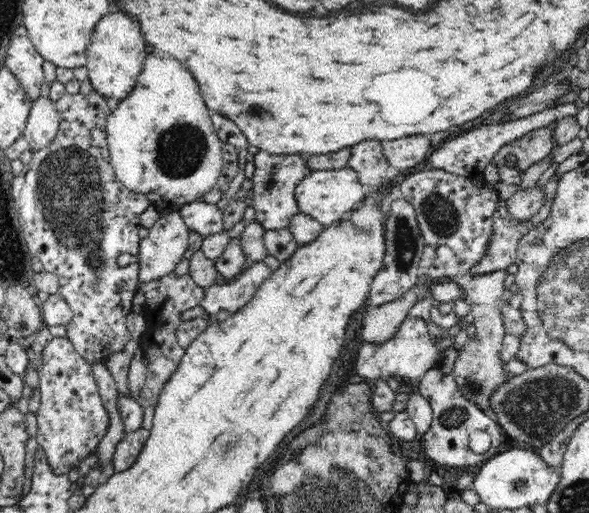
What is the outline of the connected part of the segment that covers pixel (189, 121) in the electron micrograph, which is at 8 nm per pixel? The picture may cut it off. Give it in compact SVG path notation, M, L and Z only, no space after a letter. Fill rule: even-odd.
M147 53L135 88L125 100L113 105L112 112L107 116L106 134L115 175L123 186L136 194L145 195L151 203L163 199L176 209L185 203L197 202L213 189L224 167L224 143L217 138L211 112L201 97L201 89L193 74L171 57L159 59Z

